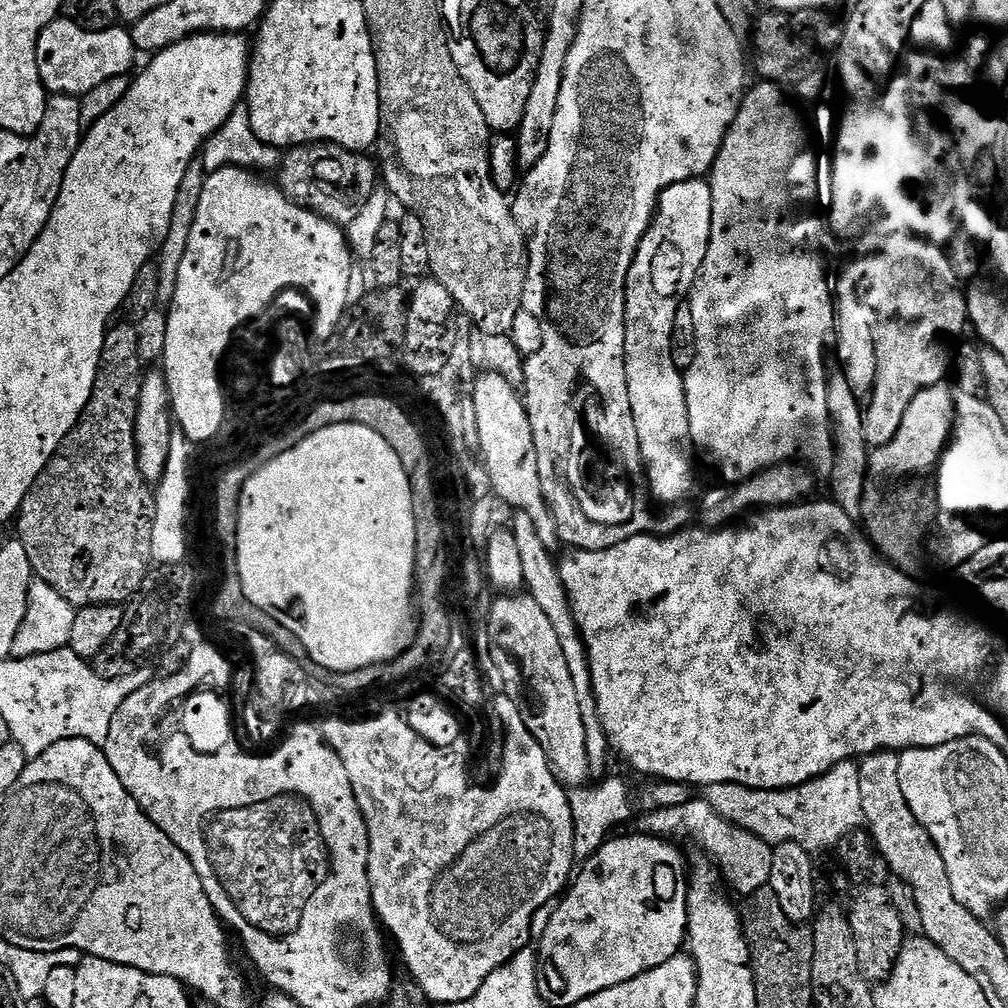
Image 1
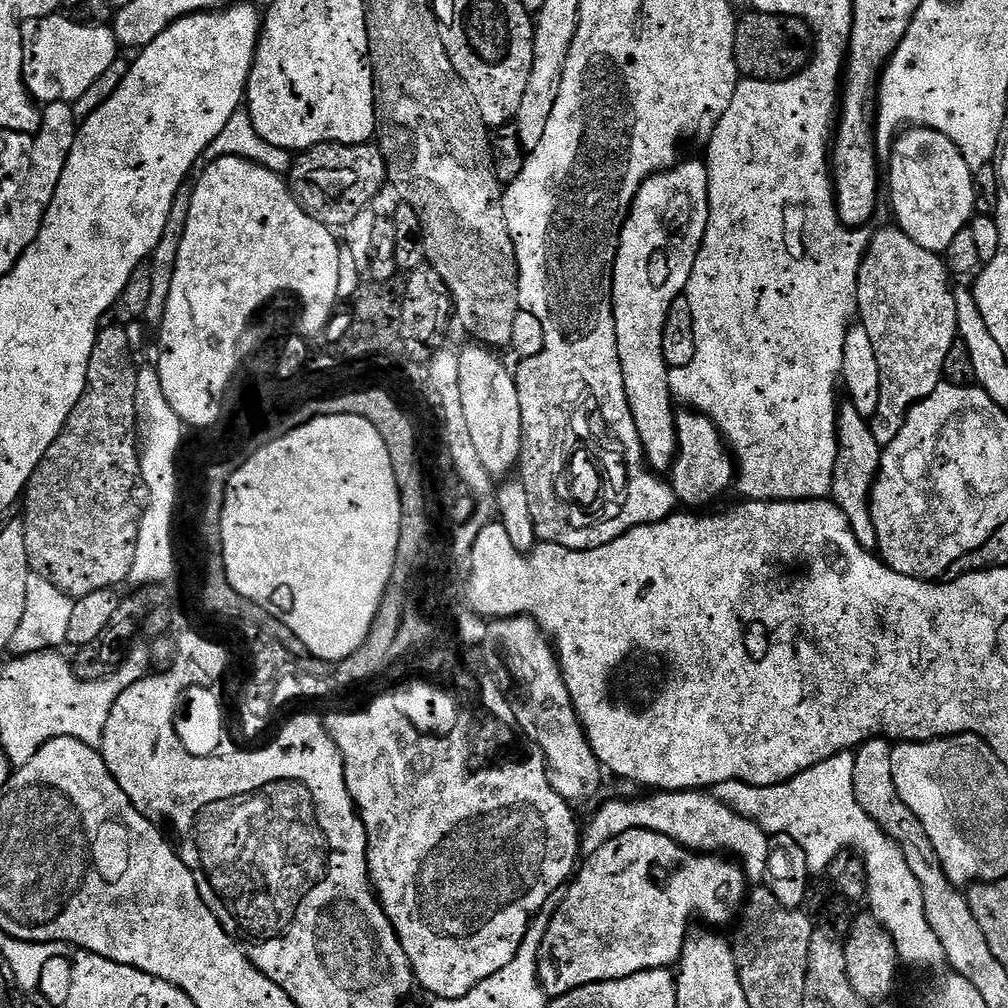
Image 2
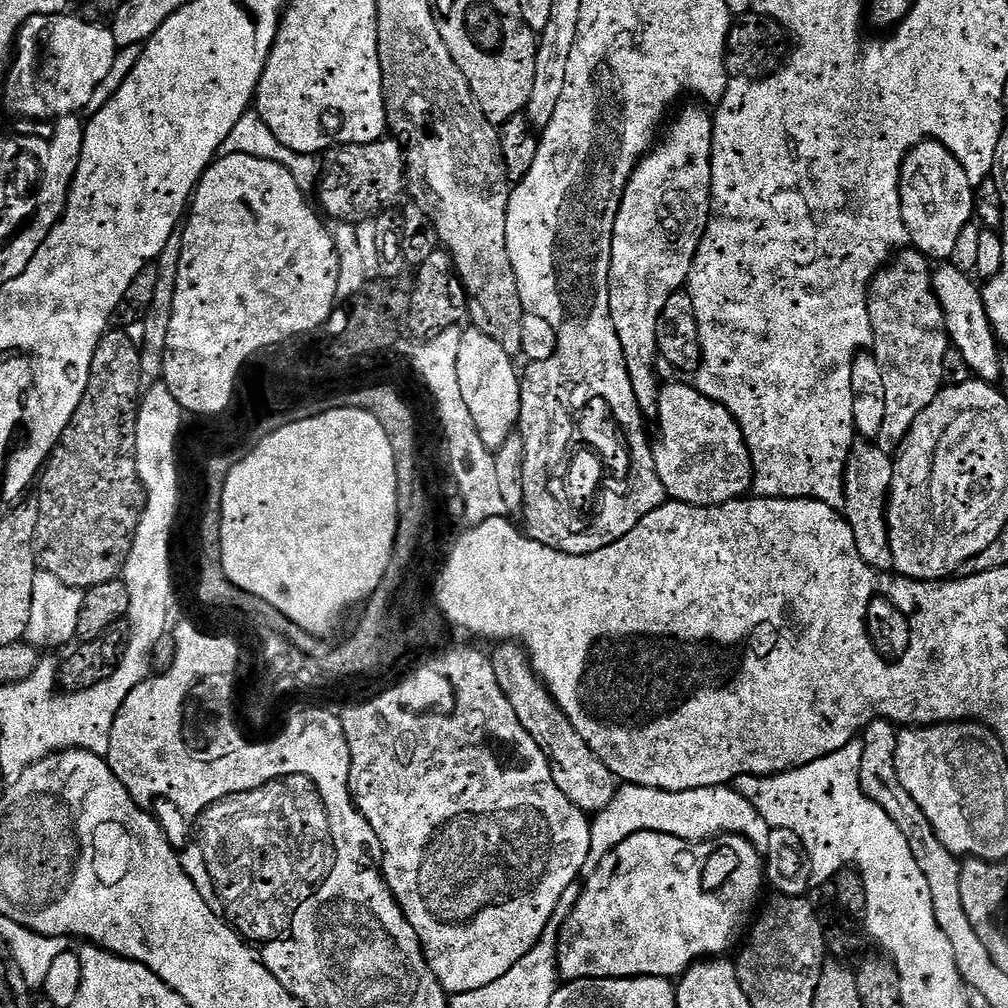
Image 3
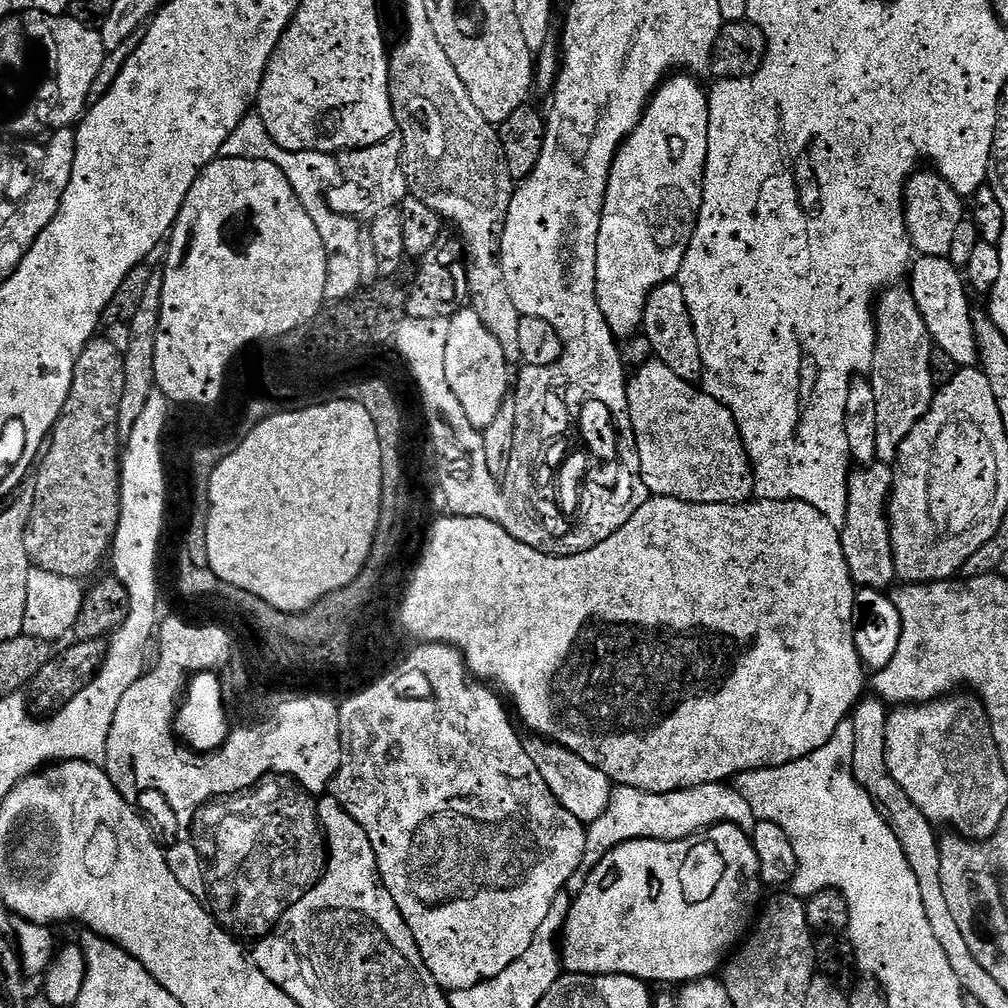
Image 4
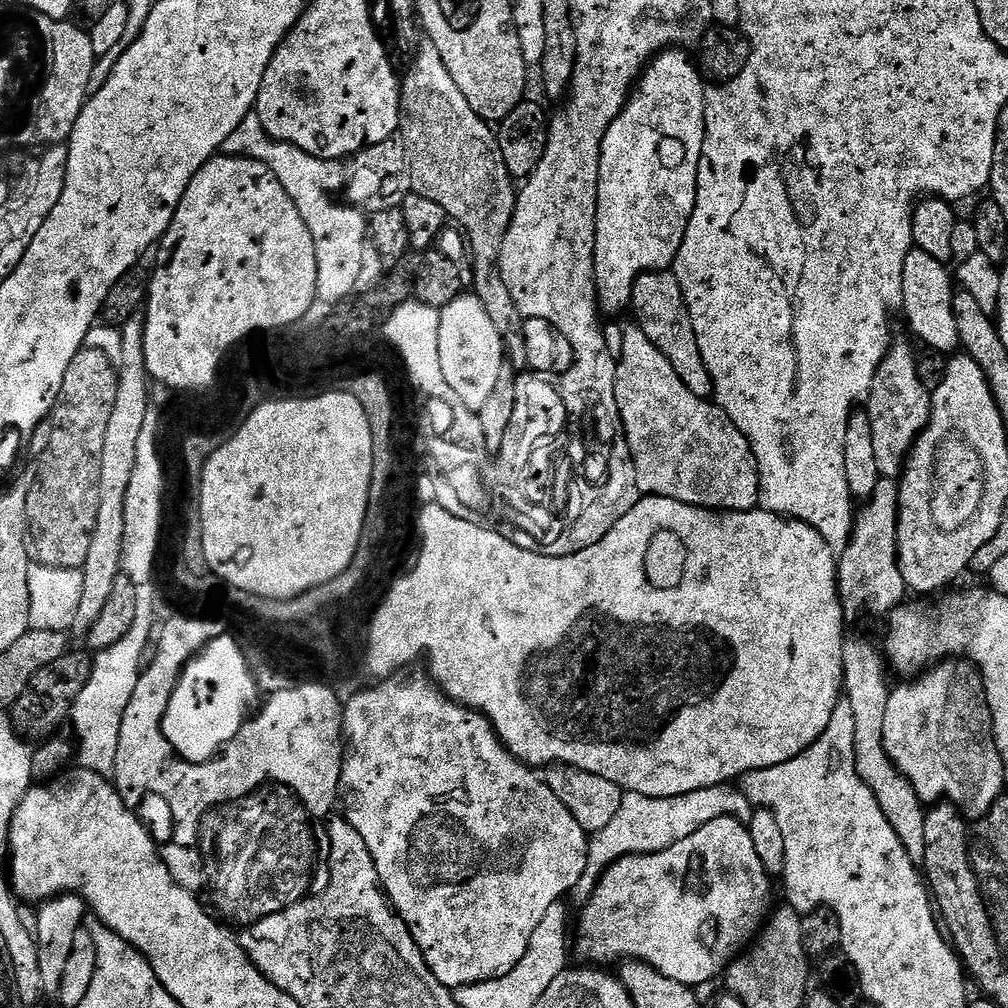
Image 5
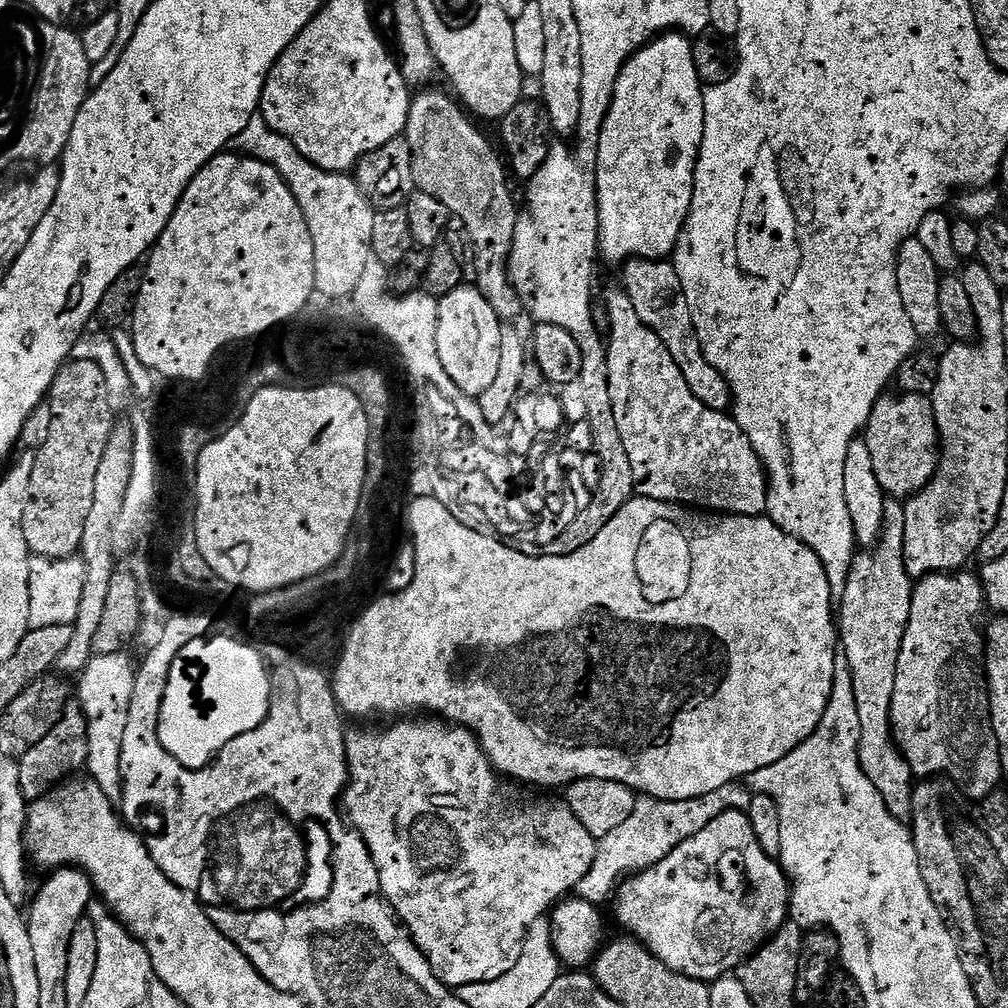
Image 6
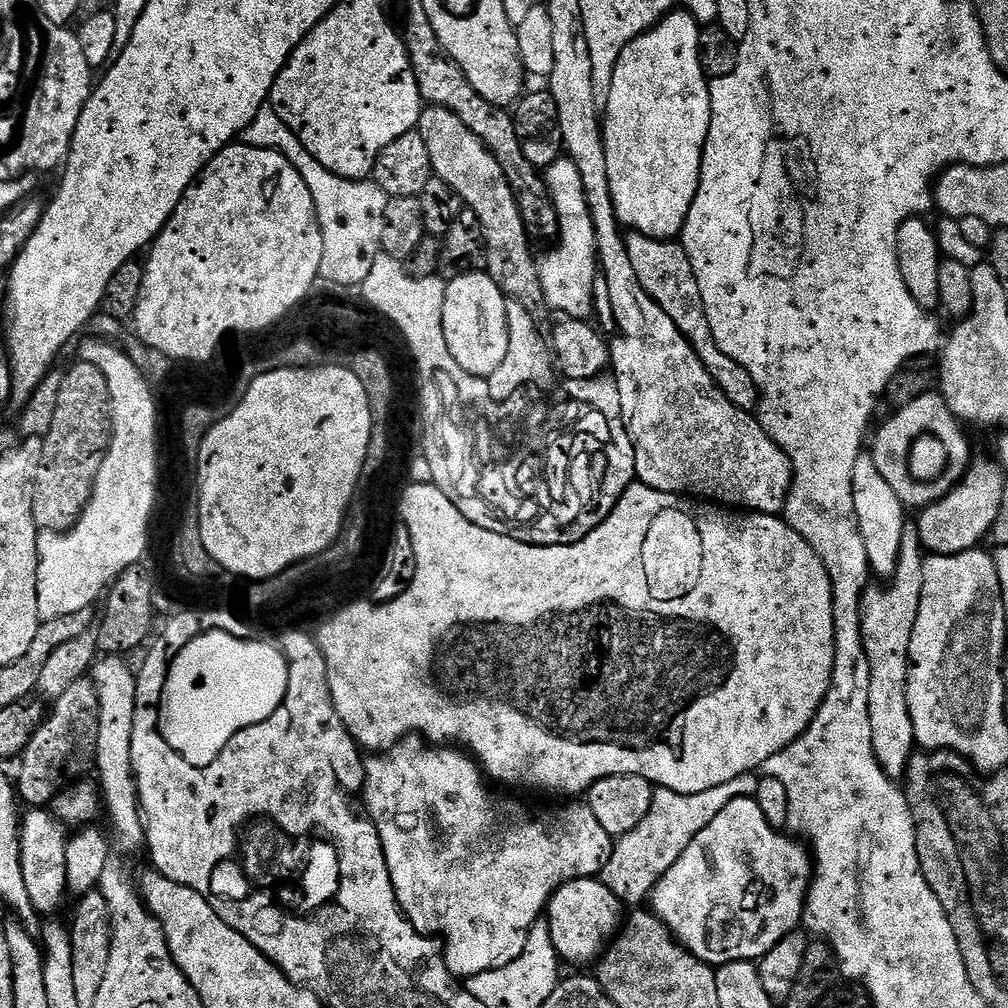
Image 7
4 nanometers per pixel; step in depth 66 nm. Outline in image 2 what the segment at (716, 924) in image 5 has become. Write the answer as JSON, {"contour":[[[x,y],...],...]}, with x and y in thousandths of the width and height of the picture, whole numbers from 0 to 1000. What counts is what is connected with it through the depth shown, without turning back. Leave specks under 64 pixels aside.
{"contour":[[[629,822],[623,823],[619,827],[614,827],[613,830],[601,835],[592,845],[584,848],[579,854],[574,858],[569,872],[563,878],[562,884],[563,883],[563,886],[561,887],[560,894],[556,897],[556,902],[548,909],[548,914],[545,915],[544,922],[540,925],[540,934],[535,934],[534,937],[532,963],[536,978],[540,982],[541,989],[544,990],[561,988],[562,986],[565,986],[565,982],[573,982],[577,978],[621,970],[625,966],[644,964],[650,960],[666,961],[674,953],[677,942],[679,941],[679,934],[685,928],[683,916],[687,913],[687,904],[690,904],[692,908],[698,909],[699,915],[702,916],[699,918],[710,919],[706,917],[722,917],[726,913],[726,908],[728,908],[728,913],[731,906],[735,904],[740,892],[739,867],[735,858],[729,852],[719,851],[714,847],[688,847],[682,841],[676,840],[665,832],[665,830],[646,825],[645,822]]]}

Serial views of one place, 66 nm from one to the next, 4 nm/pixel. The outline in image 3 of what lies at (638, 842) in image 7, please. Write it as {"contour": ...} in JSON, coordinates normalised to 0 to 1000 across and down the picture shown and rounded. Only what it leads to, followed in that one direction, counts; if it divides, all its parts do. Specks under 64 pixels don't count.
{"contour":[[[629,778],[616,779],[609,792],[597,805],[590,807],[584,816],[585,845],[582,847],[579,862],[586,867],[596,857],[600,847],[630,826],[659,826],[683,837],[727,826],[732,817],[732,796],[734,797],[731,787],[722,780],[665,786]]]}

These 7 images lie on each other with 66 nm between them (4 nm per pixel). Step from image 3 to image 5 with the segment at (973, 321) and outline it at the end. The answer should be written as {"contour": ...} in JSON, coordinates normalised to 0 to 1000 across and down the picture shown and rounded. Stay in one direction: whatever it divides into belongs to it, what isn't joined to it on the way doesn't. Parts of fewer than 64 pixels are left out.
{"contour":[[[906,248],[897,261],[897,300],[895,310],[901,313],[901,319],[909,328],[910,333],[929,345],[953,344],[950,319],[944,307],[946,274],[939,270],[938,259],[923,256],[923,252]]]}

